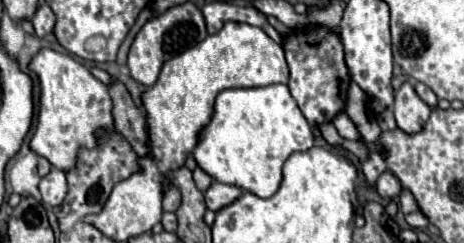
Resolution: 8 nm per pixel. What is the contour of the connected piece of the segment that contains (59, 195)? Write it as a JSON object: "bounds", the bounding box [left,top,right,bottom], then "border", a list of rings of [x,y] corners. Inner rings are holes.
{"bounds":[39,168,67,206],"border":[[[51,168],[51,172],[41,178],[39,192],[41,192],[41,198],[43,198],[45,204],[49,204],[49,206],[61,206],[65,194],[67,194],[65,172],[57,170],[57,168]]]}

